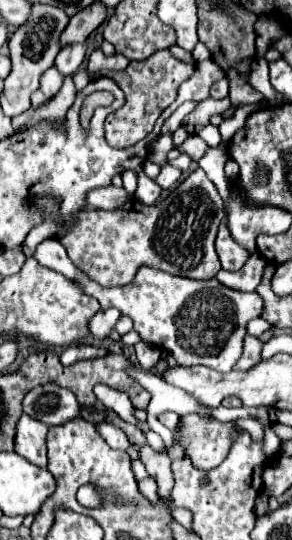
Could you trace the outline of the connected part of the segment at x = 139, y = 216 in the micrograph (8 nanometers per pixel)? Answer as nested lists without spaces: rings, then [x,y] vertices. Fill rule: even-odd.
[[[194,170],[166,200],[146,206],[134,200],[118,210],[82,210],[74,228],[60,238],[68,258],[104,288],[132,282],[140,266],[164,270],[176,276],[208,280],[220,270],[214,240],[224,218],[224,202],[204,170]]]

